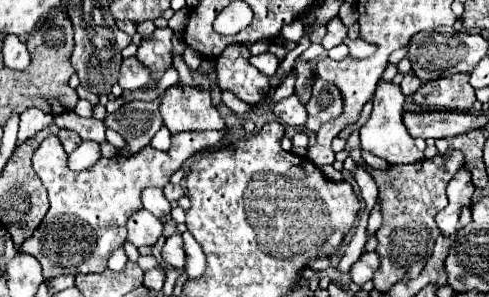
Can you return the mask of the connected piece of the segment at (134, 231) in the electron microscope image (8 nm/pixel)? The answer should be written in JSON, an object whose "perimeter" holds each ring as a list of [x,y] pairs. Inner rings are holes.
{"perimeter":[[[140,209],[134,213],[128,221],[128,241],[134,243],[136,247],[142,245],[154,245],[158,237],[162,235],[162,221],[148,213],[146,209]]]}

